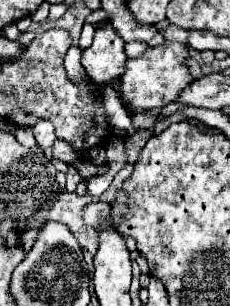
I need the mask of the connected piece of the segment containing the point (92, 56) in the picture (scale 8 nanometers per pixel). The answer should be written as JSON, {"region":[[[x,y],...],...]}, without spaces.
{"region":[[[110,23],[96,27],[94,43],[82,53],[82,65],[88,77],[96,81],[96,85],[104,85],[112,79],[118,79],[124,73],[124,39]]]}

